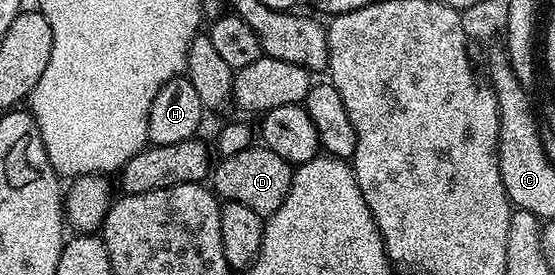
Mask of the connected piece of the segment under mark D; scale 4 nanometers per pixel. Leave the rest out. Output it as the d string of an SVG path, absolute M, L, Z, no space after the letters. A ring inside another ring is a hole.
M249 147L238 151L238 155L223 158L219 163L221 165L217 169L215 166L210 173L210 185L217 198L242 203L265 219L278 211L278 207L282 207L290 191L294 172L294 166L282 159L282 155L274 155L274 151L263 147Z

